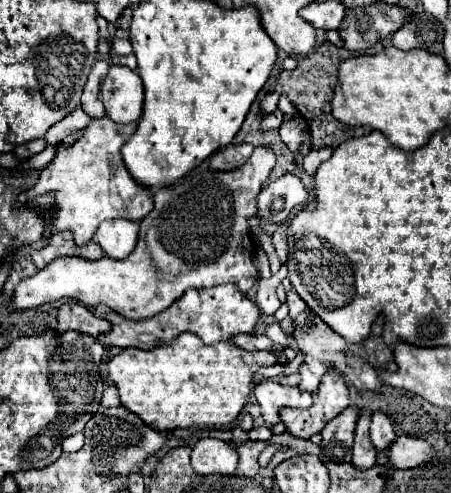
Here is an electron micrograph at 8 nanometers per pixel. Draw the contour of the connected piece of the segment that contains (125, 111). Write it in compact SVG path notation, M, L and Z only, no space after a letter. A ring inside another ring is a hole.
M112 65L102 83L100 97L106 115L114 123L134 123L142 115L144 87L140 75L132 69Z

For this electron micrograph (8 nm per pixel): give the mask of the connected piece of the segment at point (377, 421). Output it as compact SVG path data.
M380 411L372 415L370 437L372 437L372 445L376 447L376 451L386 451L392 445L392 441L396 441L396 433L392 429L390 419Z

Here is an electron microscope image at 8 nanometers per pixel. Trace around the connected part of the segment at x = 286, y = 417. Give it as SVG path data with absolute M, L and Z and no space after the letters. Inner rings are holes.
M334 371L326 373L326 377L320 383L320 389L314 395L314 405L310 409L280 409L280 419L286 425L286 431L290 435L300 437L300 439L310 439L314 433L320 433L328 421L338 417L342 413L342 409L346 409L350 405L348 387L344 385L344 381L336 381L336 377L338 377L338 373L334 373Z

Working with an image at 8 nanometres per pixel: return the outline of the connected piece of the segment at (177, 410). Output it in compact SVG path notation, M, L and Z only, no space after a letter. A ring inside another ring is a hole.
M180 333L180 337L176 337L174 341L160 343L148 351L124 349L122 353L110 359L108 371L110 379L120 391L120 401L128 411L136 413L154 431L172 431L188 429L192 425L222 427L232 423L240 415L242 407L250 401L256 371L268 365L276 365L276 355L272 351L244 351L232 341L206 345L194 333Z

